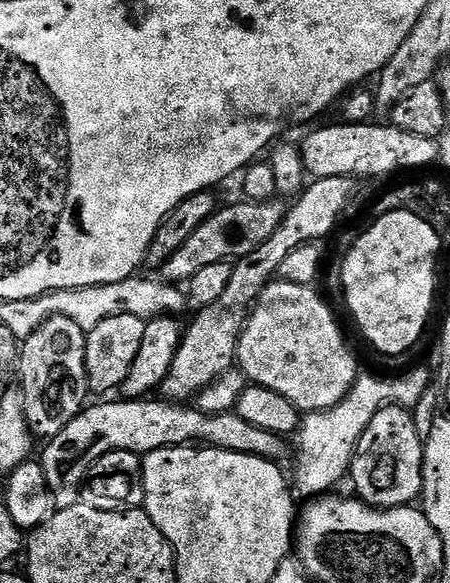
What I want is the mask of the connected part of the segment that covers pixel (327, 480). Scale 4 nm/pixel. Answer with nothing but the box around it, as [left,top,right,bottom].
[293,373,429,499]

